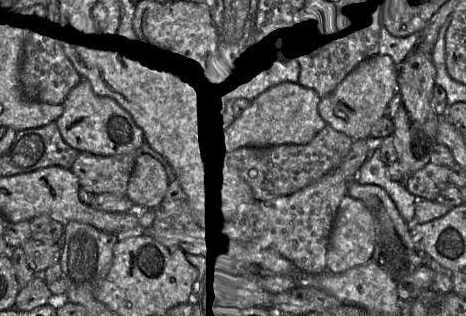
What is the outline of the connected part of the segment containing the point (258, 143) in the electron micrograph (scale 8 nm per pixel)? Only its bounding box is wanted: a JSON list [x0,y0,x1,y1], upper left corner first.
[224,83,327,152]

